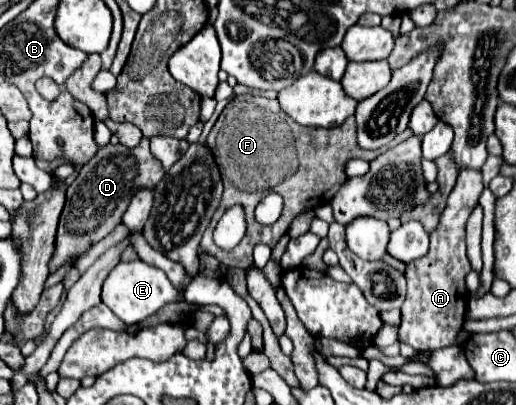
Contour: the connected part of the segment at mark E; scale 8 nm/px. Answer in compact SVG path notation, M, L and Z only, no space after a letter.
M134 260L134 262L120 262L104 280L102 286L102 302L126 324L126 326L134 326L140 324L142 320L150 318L156 310L160 310L166 302L172 300L180 300L180 292L168 282L166 274L156 268L150 266L146 262Z

